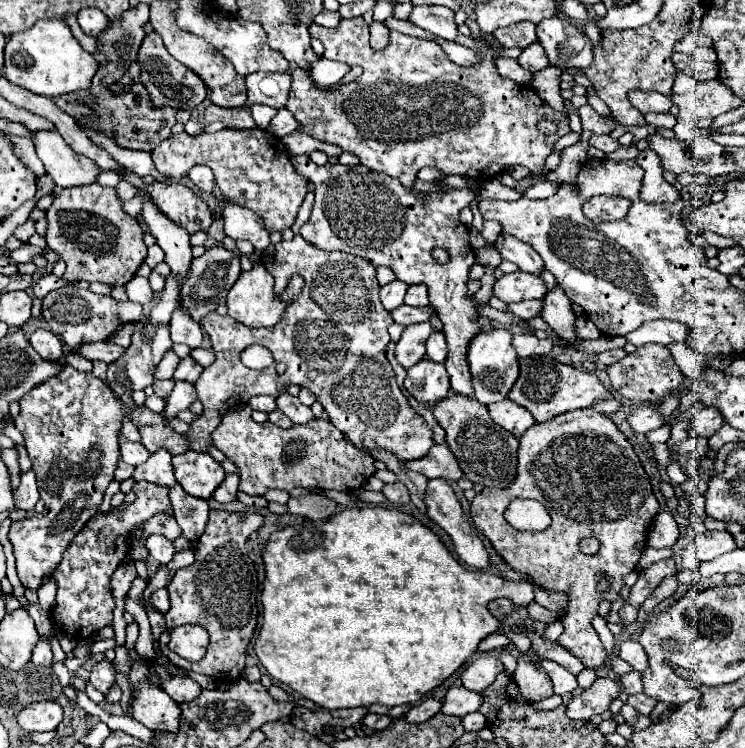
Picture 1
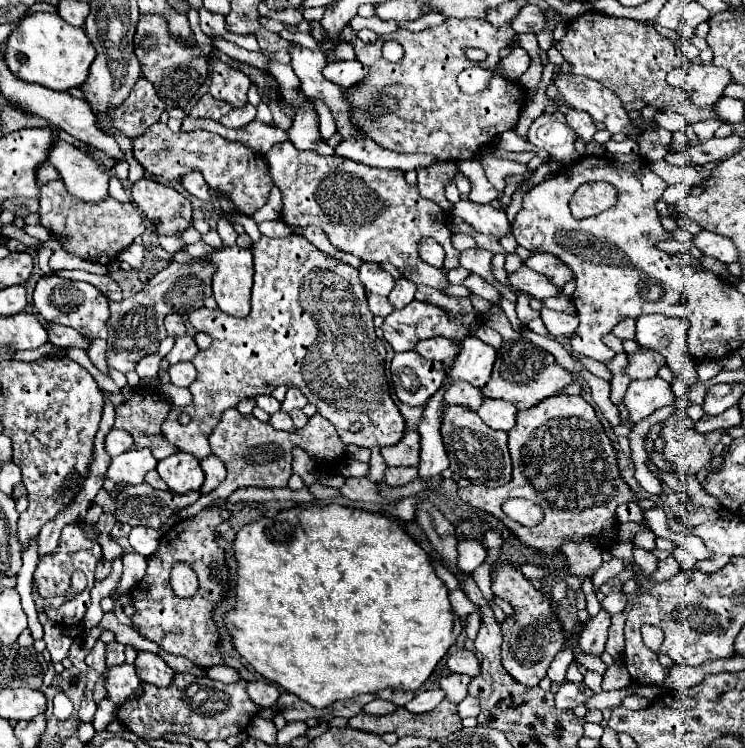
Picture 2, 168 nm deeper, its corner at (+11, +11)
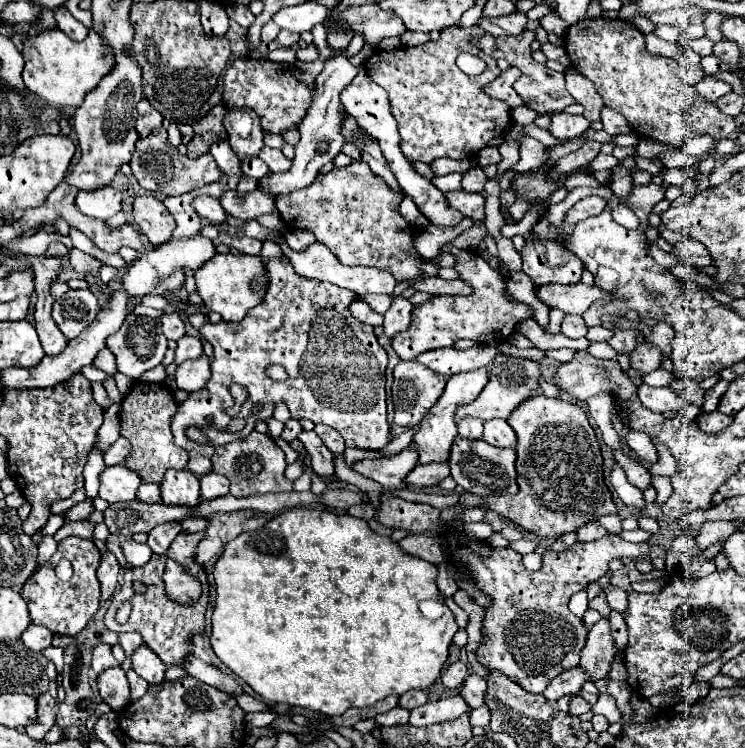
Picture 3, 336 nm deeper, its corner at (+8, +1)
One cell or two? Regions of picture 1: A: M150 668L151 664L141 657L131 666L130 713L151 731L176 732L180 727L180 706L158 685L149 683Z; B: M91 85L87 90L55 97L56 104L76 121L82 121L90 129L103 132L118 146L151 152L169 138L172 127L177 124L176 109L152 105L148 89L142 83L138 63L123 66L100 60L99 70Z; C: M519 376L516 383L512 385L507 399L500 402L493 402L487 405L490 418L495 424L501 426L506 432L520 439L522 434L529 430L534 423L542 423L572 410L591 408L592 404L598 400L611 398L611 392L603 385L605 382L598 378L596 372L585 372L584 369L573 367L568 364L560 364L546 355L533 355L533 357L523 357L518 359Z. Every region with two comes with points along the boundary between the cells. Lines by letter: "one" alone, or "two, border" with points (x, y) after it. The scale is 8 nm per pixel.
A: one
B: one
C: two, border (507, 399), (510, 398), (522, 406), (533, 417), (535, 422)

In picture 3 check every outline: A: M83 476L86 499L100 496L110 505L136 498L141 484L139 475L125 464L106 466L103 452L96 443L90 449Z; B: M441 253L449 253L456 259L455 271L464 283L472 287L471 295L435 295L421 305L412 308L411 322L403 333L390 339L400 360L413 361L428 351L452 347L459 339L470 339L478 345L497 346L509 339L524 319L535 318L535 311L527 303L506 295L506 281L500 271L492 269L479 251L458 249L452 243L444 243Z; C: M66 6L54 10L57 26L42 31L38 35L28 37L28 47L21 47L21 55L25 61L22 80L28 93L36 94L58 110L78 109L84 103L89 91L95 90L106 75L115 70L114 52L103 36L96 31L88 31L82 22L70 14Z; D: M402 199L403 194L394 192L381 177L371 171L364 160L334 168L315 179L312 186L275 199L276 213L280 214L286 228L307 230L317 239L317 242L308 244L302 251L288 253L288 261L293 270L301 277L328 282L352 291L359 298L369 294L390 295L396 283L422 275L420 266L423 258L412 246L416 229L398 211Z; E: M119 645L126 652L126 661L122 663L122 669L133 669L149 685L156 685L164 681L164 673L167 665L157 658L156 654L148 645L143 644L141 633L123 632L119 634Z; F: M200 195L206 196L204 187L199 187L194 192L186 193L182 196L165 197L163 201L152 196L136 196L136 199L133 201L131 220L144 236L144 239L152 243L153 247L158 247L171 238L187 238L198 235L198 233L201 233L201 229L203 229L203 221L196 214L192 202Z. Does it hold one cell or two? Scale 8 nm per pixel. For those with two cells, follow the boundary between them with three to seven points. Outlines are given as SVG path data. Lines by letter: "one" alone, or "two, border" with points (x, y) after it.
A: two, border (106, 466), (98, 475), (99, 495)
B: one
C: two, border (55, 27), (76, 41), (82, 40), (89, 31)
D: two, border (317, 242), (322, 242), (327, 246), (344, 264), (384, 268), (399, 281)
E: two, border (142, 644), (130, 655), (132, 667)
F: two, border (163, 201), (175, 223), (172, 232), (173, 237)

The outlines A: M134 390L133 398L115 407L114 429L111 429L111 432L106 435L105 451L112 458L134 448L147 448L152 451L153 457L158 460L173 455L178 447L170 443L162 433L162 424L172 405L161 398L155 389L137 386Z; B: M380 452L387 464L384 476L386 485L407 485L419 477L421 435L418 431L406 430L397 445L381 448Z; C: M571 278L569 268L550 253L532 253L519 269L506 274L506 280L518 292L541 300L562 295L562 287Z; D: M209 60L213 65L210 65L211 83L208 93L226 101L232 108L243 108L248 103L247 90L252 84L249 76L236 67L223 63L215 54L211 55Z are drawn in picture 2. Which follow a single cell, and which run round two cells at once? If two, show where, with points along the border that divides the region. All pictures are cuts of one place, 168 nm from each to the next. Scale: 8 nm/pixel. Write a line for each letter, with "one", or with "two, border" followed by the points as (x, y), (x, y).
A: two, border (114, 428), (124, 429), (130, 435), (134, 447)
B: two, border (417, 467), (389, 466), (387, 468)
C: two, border (523, 264), (543, 274), (560, 290)
D: one

